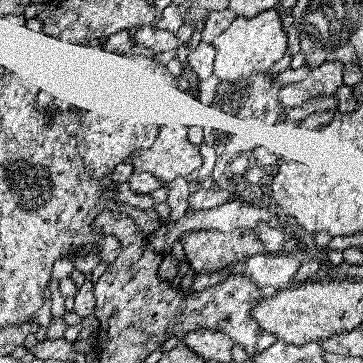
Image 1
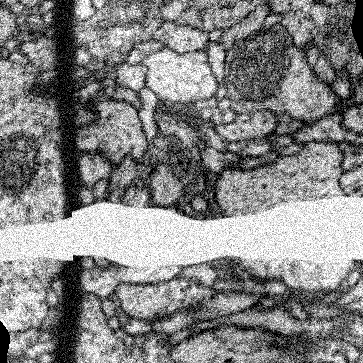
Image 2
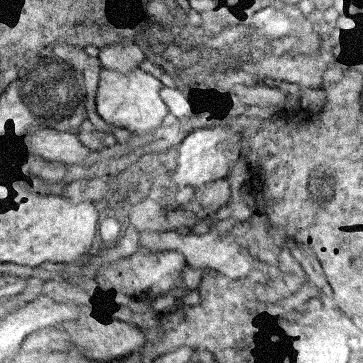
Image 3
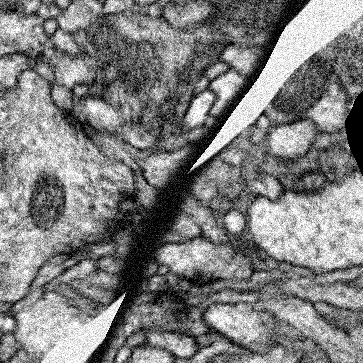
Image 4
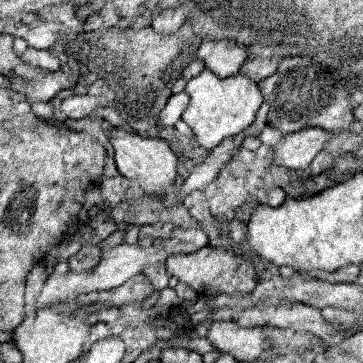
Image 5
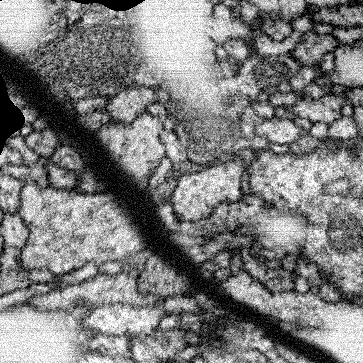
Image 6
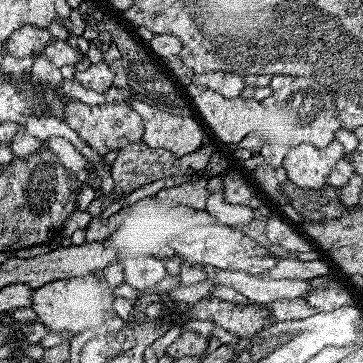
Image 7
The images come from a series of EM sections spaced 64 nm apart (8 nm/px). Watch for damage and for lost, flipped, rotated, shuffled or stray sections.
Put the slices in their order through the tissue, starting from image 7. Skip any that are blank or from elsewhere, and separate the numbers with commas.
7, 6, 5, 4, 3, 2, 1

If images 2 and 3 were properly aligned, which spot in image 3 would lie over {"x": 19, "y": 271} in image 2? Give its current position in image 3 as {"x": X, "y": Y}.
{"x": 335, "y": 241}

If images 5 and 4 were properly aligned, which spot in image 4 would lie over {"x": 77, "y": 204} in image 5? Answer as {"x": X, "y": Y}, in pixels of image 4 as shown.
{"x": 111, "y": 210}

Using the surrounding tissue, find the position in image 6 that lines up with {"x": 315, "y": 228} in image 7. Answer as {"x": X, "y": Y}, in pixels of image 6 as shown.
{"x": 93, "y": 202}

